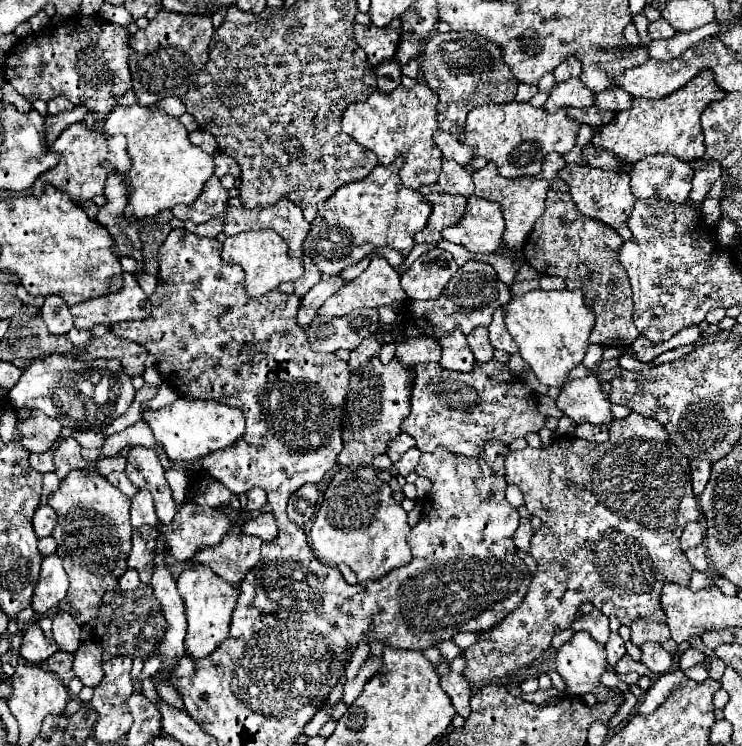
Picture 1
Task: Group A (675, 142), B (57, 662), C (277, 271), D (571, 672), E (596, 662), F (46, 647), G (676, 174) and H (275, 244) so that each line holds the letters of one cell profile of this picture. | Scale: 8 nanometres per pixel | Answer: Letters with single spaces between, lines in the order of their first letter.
A
B
C H
D E
F
G

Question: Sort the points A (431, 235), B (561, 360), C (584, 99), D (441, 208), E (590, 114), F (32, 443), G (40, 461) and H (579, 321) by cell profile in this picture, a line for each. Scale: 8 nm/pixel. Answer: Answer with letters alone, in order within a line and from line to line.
A D
B H
C
E
F
G

